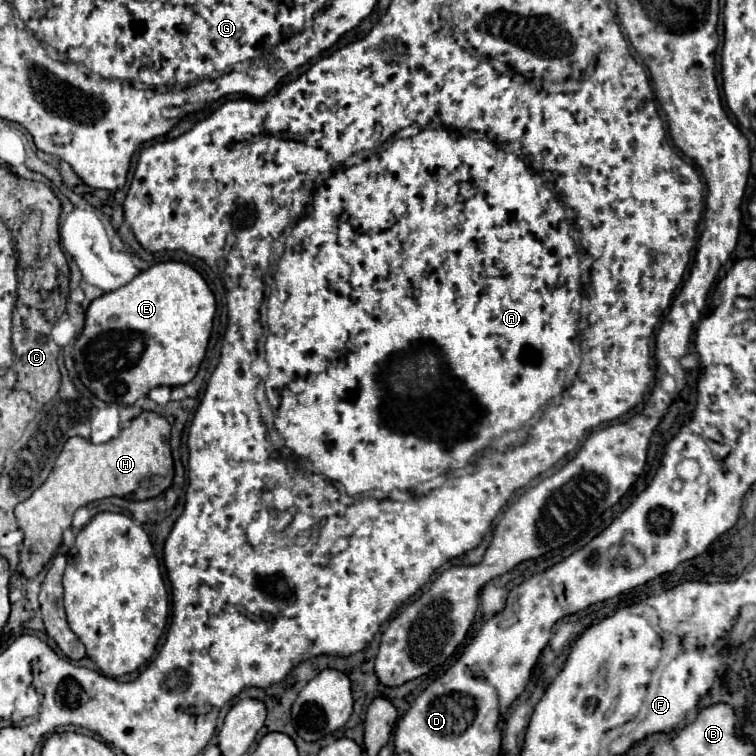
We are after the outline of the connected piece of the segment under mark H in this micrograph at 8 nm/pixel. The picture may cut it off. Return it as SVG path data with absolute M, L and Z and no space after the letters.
M141 412L119 432L117 438L111 438L105 444L93 444L91 440L79 436L69 438L45 484L15 508L15 518L25 534L19 562L21 574L25 578L37 576L55 556L63 542L63 532L71 526L73 514L79 506L109 496L147 500L163 494L173 482L169 438L171 424L157 412Z

